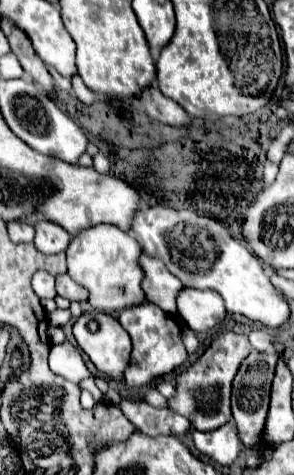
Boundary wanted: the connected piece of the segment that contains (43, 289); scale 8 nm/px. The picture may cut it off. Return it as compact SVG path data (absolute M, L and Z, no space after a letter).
M40 269L32 275L32 289L40 299L54 299L56 297L56 289L54 289L54 275L50 275L48 271Z

